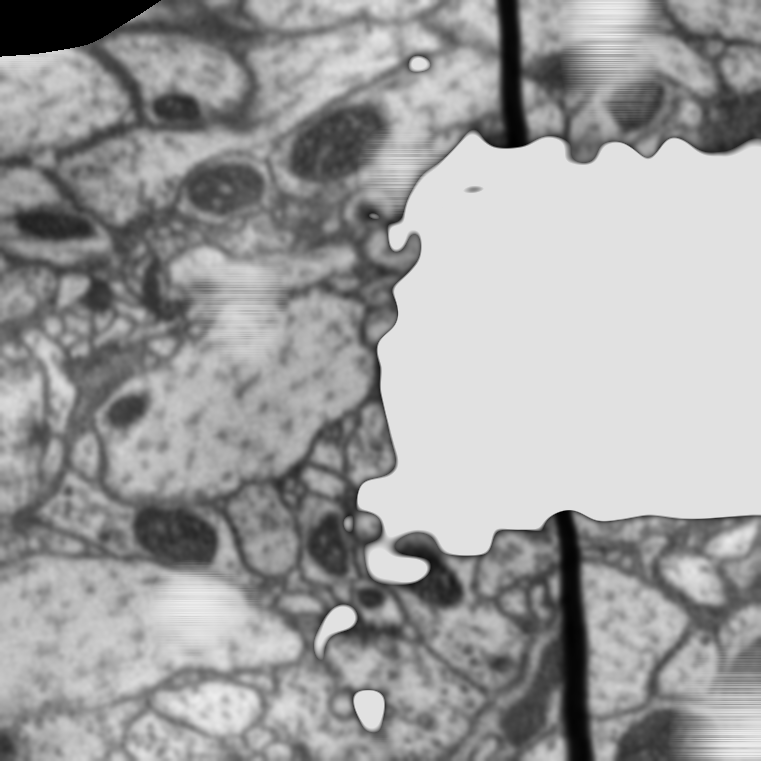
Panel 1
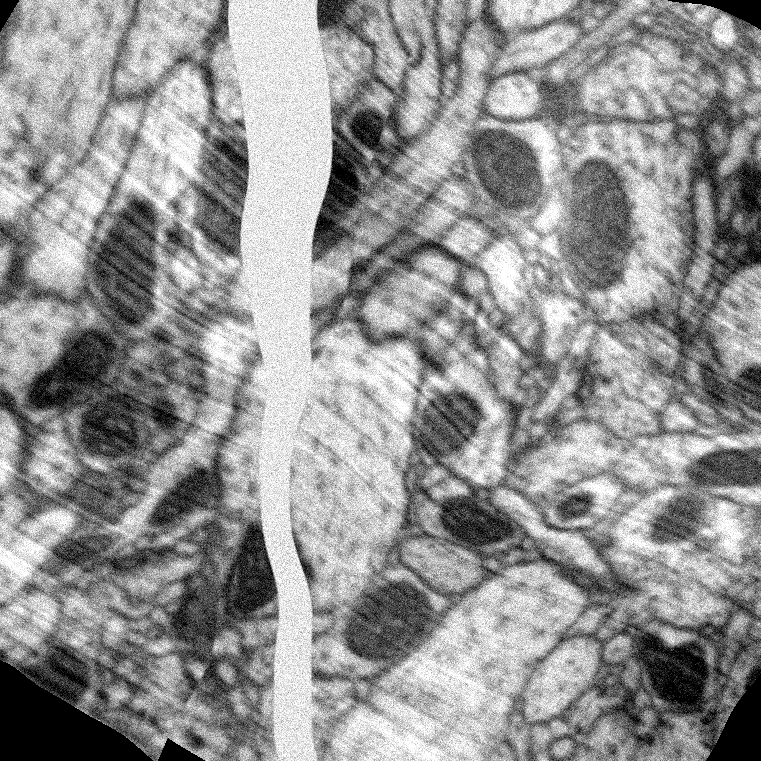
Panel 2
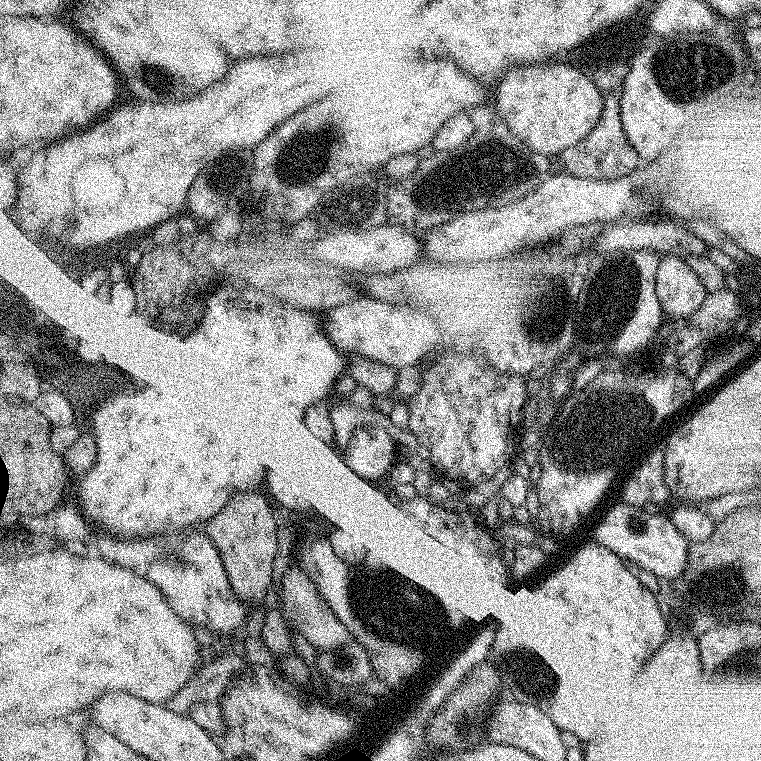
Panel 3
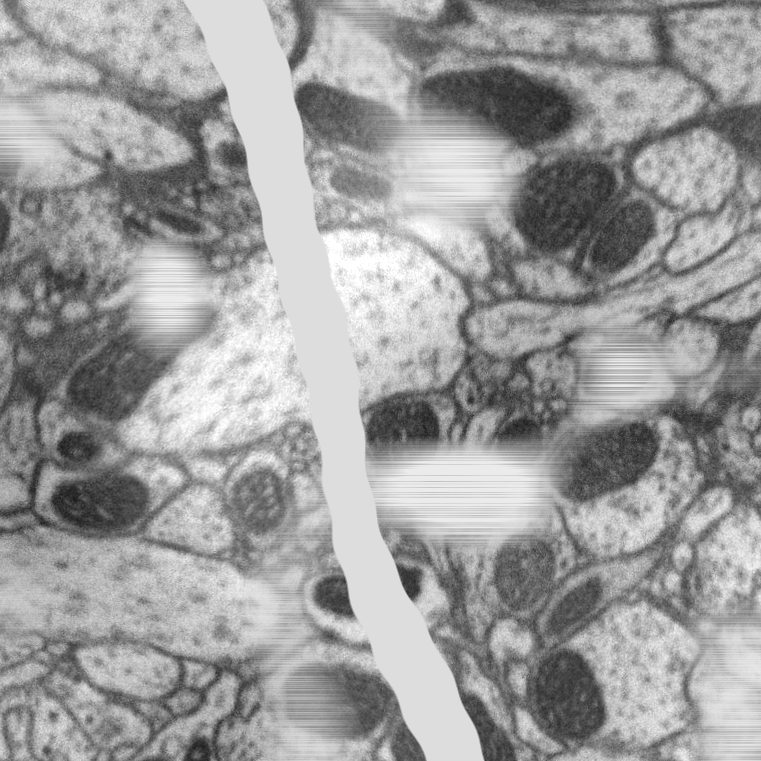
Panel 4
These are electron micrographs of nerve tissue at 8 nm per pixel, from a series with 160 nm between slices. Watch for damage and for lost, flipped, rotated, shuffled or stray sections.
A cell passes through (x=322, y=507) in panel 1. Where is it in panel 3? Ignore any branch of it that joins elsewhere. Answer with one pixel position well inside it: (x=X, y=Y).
(x=302, y=603)

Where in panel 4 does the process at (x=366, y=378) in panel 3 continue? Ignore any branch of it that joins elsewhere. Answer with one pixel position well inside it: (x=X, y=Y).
(x=486, y=371)

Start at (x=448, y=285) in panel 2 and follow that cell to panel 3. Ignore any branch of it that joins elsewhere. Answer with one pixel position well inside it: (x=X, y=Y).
(x=396, y=337)

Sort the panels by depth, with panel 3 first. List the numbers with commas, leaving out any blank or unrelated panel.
3, 1, 2, 4

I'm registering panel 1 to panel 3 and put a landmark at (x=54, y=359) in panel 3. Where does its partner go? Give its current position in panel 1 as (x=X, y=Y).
(x=60, y=336)

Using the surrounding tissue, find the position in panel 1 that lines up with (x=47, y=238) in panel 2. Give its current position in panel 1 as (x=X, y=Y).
(x=333, y=48)

